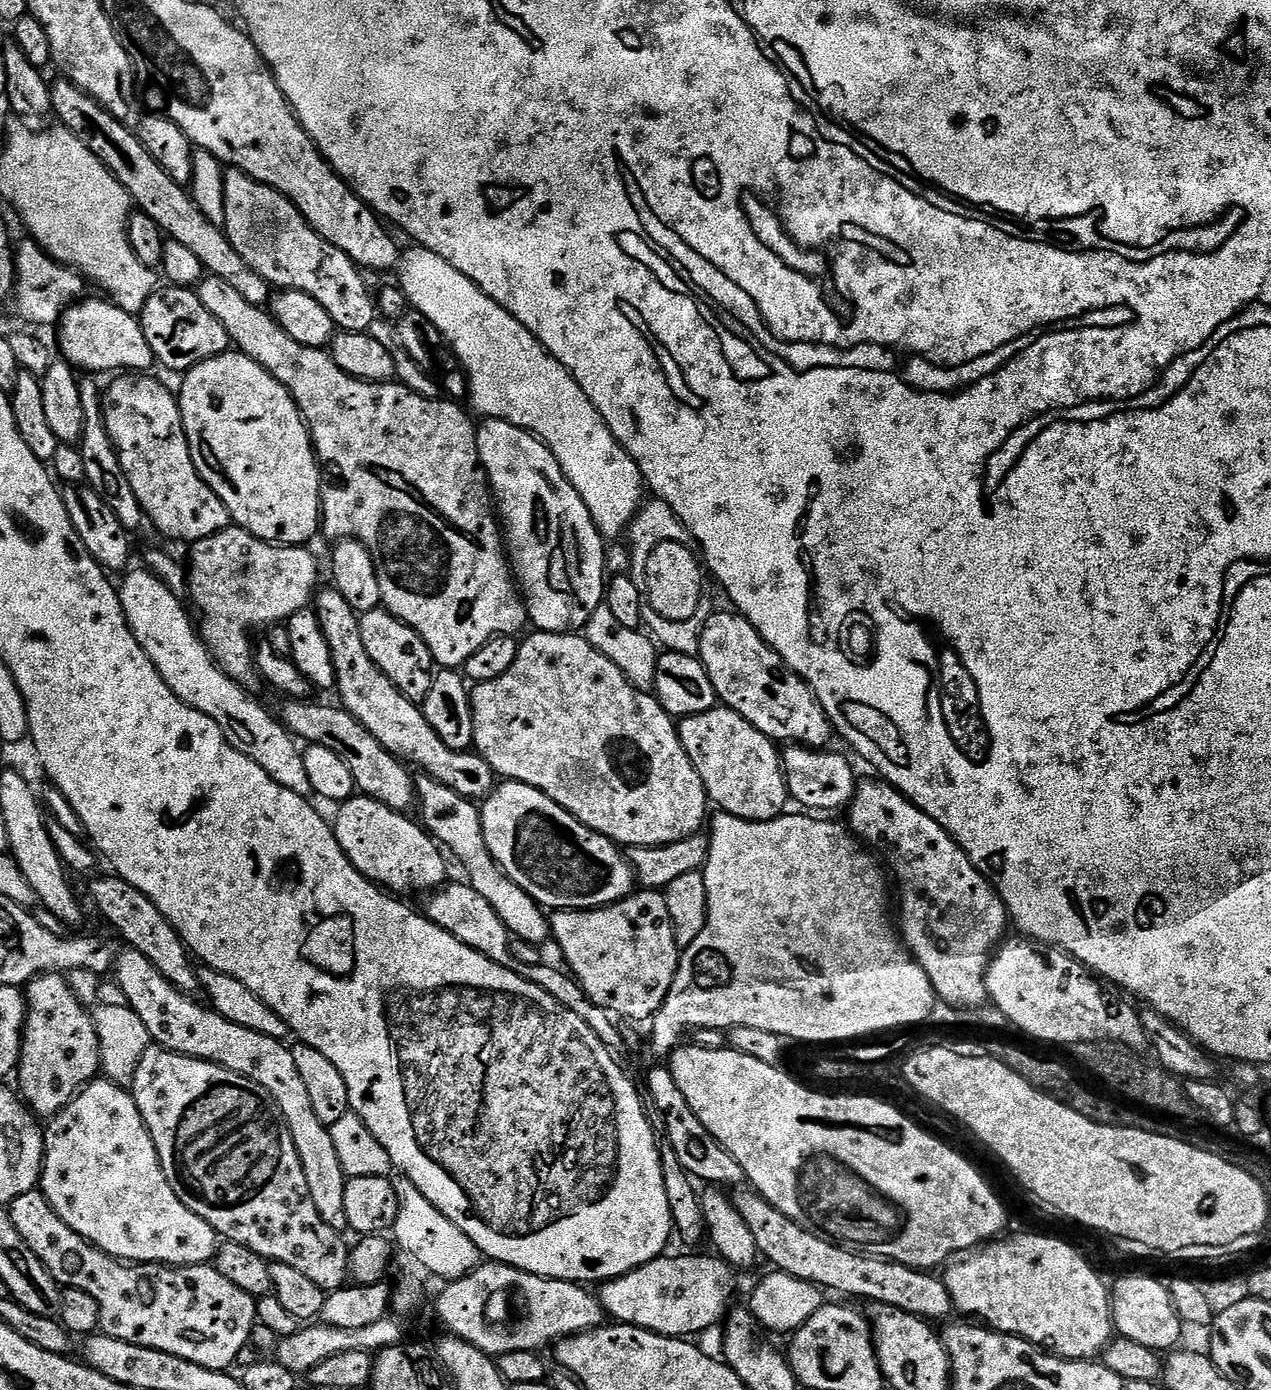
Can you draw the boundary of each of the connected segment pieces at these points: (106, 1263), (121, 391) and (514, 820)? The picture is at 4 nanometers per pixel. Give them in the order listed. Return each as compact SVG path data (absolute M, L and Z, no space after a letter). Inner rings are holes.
M39 1190L22 1194L12 1201L10 1211L18 1234L26 1238L26 1246L30 1246L30 1250L38 1254L38 1258L48 1267L56 1283L64 1288L86 1290L86 1294L90 1294L90 1298L98 1302L99 1331L103 1335L130 1342L134 1346L162 1350L166 1354L186 1358L186 1362L198 1362L198 1366L223 1372L233 1367L231 1364L235 1362L236 1355L247 1346L248 1339L252 1336L252 1327L257 1327L257 1297L234 1286L230 1278L222 1278L220 1271L211 1263L173 1266L134 1264L116 1260L101 1248L94 1247L86 1238L82 1238L82 1234L72 1230L66 1222L62 1222L62 1218L58 1218L44 1193Z
M120 374L113 380L102 392L104 421L147 523L172 540L187 542L210 538L227 528L230 517L222 498L206 486L194 466L180 401L173 389L171 392L152 374Z
M504 780L497 783L490 795L484 797L482 807L480 808L480 817L482 818L482 830L486 838L486 846L490 854L496 860L496 863L504 869L504 873L509 876L530 898L534 898L536 903L548 910L587 910L589 908L602 908L606 904L616 904L626 896L632 895L634 891L634 873L631 864L628 863L627 855L613 841L608 840L602 834L598 834L590 826L586 826L574 814L570 814L558 802L554 802L542 790L534 786L526 786L517 780Z

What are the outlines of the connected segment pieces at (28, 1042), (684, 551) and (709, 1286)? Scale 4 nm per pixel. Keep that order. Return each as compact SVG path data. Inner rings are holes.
M50 972L37 976L26 988L28 1017L24 1019L24 1041L20 1043L18 1092L24 1103L40 1118L57 1116L86 1085L97 1079L100 1072L100 1043L96 1024L92 1021L92 1012L84 1009L75 990L68 988L68 980L67 975Z
M662 542L658 545L651 554L648 555L648 560L644 563L644 575L642 577L642 588L643 591L646 593L646 604L649 609L652 608L657 617L662 620L669 620L670 622L686 622L690 618L694 618L695 616L700 616L702 610L700 610L700 603L704 600L704 576L706 580L706 572L705 569L702 567L702 560L699 555L689 545L686 544L679 544L678 542Z
M665 1254L659 1256L657 1260L651 1260L646 1262L641 1268L634 1269L633 1272L628 1272L624 1276L619 1276L613 1280L605 1280L603 1284L599 1285L598 1288L598 1299L600 1305L603 1306L605 1313L613 1321L622 1324L632 1324L635 1328L641 1328L642 1330L650 1330L654 1334L659 1336L675 1336L677 1338L688 1338L691 1337L691 1332L704 1332L707 1328L712 1328L721 1323L724 1318L728 1305L726 1306L726 1300L730 1299L736 1292L736 1276L737 1273L733 1271L729 1265L725 1264L719 1256L715 1254L707 1254L708 1256L671 1256L671 1254Z

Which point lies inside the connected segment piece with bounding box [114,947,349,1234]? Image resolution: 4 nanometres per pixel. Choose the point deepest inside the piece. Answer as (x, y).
(176, 1021)

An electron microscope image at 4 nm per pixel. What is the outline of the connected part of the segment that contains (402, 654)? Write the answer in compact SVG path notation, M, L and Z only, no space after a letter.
M381 606L360 616L360 633L362 646L366 646L366 654L370 654L370 662L374 662L374 666L378 666L378 670L386 674L386 678L390 678L390 682L398 686L400 693L410 698L410 702L423 705L426 694L430 694L434 661L418 630L414 630Z

